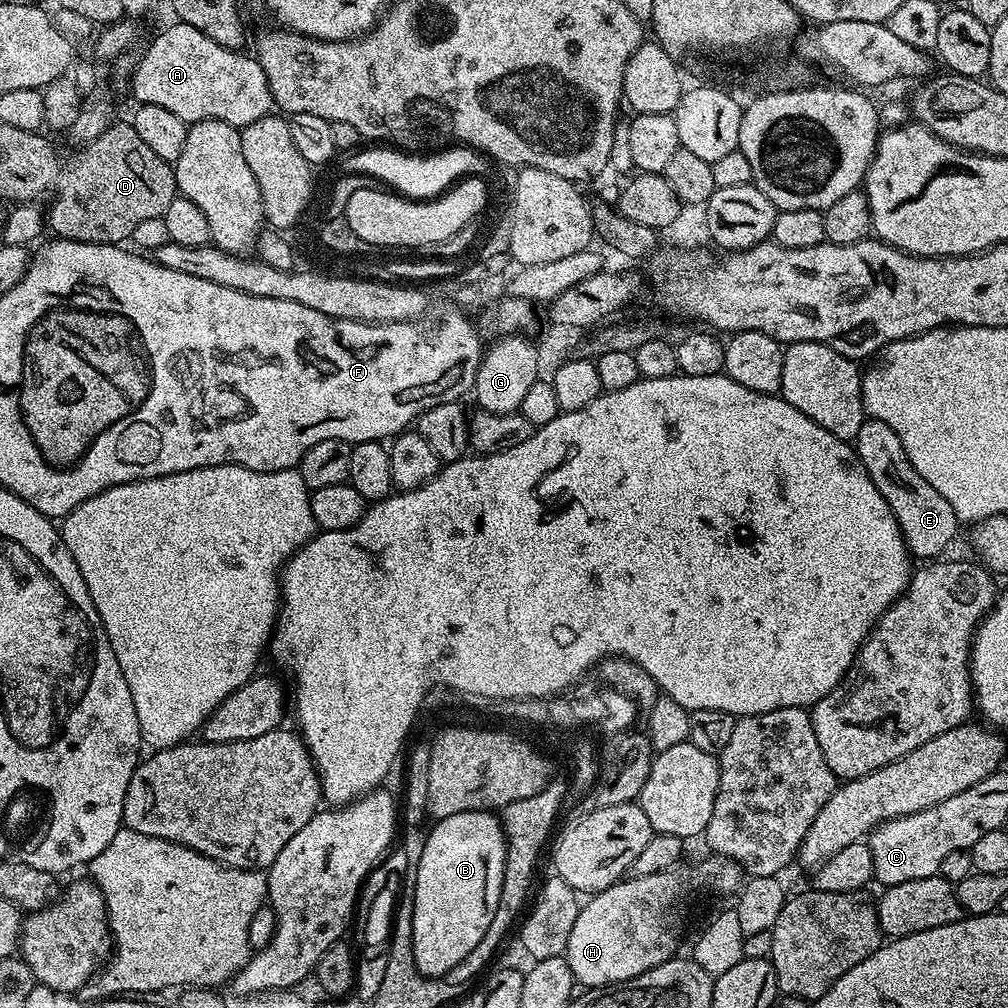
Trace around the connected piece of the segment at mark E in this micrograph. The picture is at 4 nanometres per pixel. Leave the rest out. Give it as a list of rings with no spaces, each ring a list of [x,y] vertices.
[[[868,418],[862,430],[858,430],[854,447],[870,482],[878,486],[878,494],[882,494],[890,510],[894,510],[894,518],[898,518],[898,526],[909,553],[916,558],[921,556],[924,562],[943,557],[958,529],[954,509],[946,498],[942,498],[942,494],[938,494],[938,490],[934,490],[934,486],[930,486],[930,482],[926,482],[926,478],[922,478],[922,474],[918,474],[918,470],[914,470],[914,462],[910,462],[902,446],[902,438],[898,438],[898,434],[894,434],[886,422]]]

